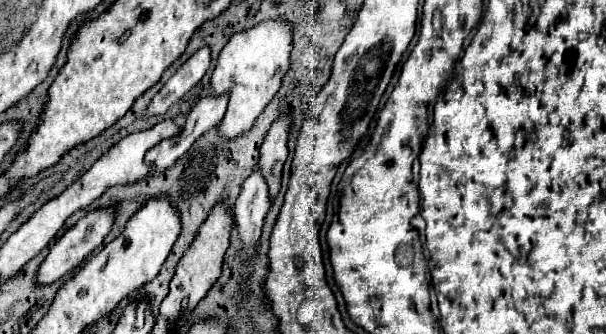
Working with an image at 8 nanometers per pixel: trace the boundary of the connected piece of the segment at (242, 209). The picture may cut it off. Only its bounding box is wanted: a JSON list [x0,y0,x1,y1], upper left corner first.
[234,165,270,257]

